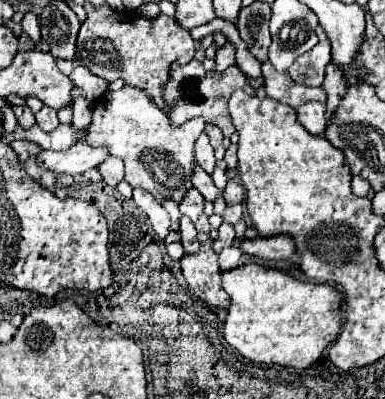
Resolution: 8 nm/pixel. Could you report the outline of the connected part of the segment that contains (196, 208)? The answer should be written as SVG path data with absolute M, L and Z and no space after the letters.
M192 188L192 190L184 196L184 200L180 202L180 214L190 216L190 220L196 222L198 216L204 212L204 202L206 202L204 196L202 196L196 188Z

